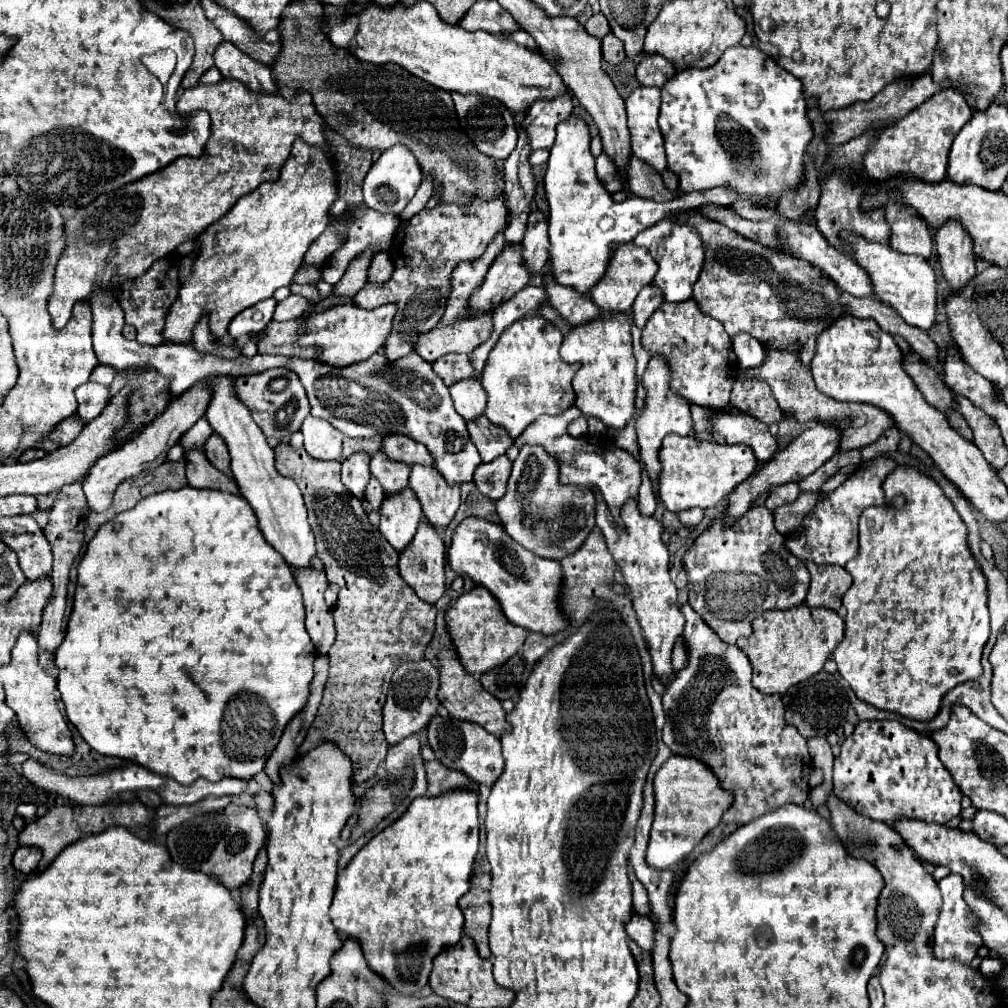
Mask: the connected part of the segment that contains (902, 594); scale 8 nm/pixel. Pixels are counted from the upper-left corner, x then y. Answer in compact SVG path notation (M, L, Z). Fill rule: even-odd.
M898 465L882 483L882 489L886 493L886 503L880 507L868 507L864 509L862 517L860 517L860 551L858 557L846 563L846 571L852 575L854 583L850 587L850 591L844 595L844 607L846 607L846 637L842 639L842 643L834 649L832 659L838 663L838 673L848 681L848 685L852 687L852 691L858 695L858 699L878 707L878 709L886 709L886 711L894 711L900 713L904 717L916 719L916 721L930 721L938 709L940 709L940 701L942 695L946 691L950 691L952 687L956 687L958 683L964 681L972 681L976 677L982 675L982 665L980 665L980 657L982 657L982 649L990 637L990 625L988 625L988 585L984 579L984 573L978 565L978 561L974 559L970 545L968 545L968 527L964 525L964 521L960 519L958 511L954 509L952 501L944 495L944 491L940 489L940 485L920 473L916 467L910 465ZM896 497L904 497L904 505L896 507L894 499Z

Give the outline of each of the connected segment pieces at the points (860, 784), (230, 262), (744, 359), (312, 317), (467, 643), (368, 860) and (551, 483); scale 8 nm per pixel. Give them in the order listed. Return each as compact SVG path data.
M860 721L856 725L854 733L842 743L840 757L834 759L834 793L852 805L858 813L888 825L892 825L896 817L922 819L928 823L948 823L962 811L960 787L952 783L952 777L940 763L936 743L930 737L908 729L900 721Z
M298 137L276 181L272 183L266 181L252 193L240 197L236 205L222 219L210 225L212 235L208 235L208 229L206 229L198 237L198 245L192 251L190 259L186 261L188 265L180 267L182 287L176 303L170 307L170 313L166 317L166 327L164 327L164 337L168 341L172 343L190 341L194 323L204 313L210 315L210 331L222 337L234 315L238 315L246 307L256 305L258 301L272 297L272 293L278 287L292 283L292 277L302 265L304 253L330 225L330 207L338 199L338 181L336 181L336 169L332 159L326 155L324 149L312 147L312 145L300 145L300 143L302 139Z
M746 333L734 335L732 345L734 345L734 353L738 357L738 365L742 369L760 367L766 361L764 345L758 339L754 339L752 335L746 335Z
M348 303L348 305L338 305L332 309L326 309L322 313L308 313L308 319L300 331L300 345L302 347L306 347L306 345L322 347L320 361L334 365L334 367L348 367L352 363L368 359L370 355L378 353L384 347L384 343L390 335L390 329L392 329L394 315L396 315L394 303L388 303L388 305L372 309L372 311L360 309L354 303Z
M476 585L472 591L460 595L448 607L446 623L450 629L452 641L456 645L460 663L464 665L464 669L470 675L480 675L480 673L486 673L488 669L494 669L494 667L506 663L512 655L520 653L524 639L528 635L528 631L524 631L522 627L516 627L514 623L510 623L506 619L496 597L480 585Z
M472 789L448 791L440 797L420 797L408 805L400 819L366 843L348 867L338 871L330 919L342 935L356 937L362 943L368 965L372 971L380 973L392 989L404 995L420 991L428 983L432 959L460 941L464 915L458 907L458 899L470 889L478 833L478 795L472 793Z
M524 445L514 461L508 491L496 501L506 533L524 549L546 559L564 559L574 553L594 529L594 493L578 485L560 483L560 463L542 445Z

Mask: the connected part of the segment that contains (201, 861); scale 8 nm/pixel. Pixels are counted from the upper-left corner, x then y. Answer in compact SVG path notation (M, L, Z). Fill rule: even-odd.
M230 803L224 809L194 817L174 827L166 837L166 847L170 851L170 857L178 865L212 875L216 881L220 881L222 877L222 885L230 891L238 889L250 879L252 863L258 851L264 847L264 843L266 843L266 829L258 815L258 809L234 803Z

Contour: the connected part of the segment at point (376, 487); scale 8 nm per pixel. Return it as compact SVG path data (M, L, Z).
M376 477L370 479L370 487L366 487L366 499L372 505L372 509L380 509L380 503L384 499L384 489L380 487L380 481Z

